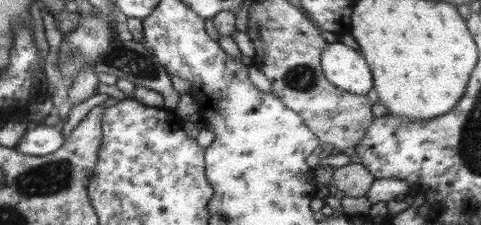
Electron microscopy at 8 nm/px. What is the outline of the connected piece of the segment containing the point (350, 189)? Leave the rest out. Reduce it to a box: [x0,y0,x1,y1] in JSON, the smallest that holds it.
[331,163,376,197]

